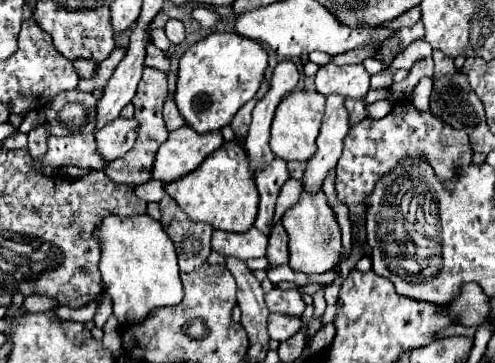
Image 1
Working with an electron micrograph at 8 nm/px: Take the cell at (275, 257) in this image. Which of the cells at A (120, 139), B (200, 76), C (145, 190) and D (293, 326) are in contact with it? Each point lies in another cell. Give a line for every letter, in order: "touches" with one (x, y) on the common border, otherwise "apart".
A: apart
B: apart
C: apart
D: apart

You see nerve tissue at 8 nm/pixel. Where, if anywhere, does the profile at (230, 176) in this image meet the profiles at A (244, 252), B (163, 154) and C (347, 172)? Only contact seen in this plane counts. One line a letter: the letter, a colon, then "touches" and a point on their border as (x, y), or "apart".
A: touches (233, 232)
B: touches (196, 167)
C: apart

